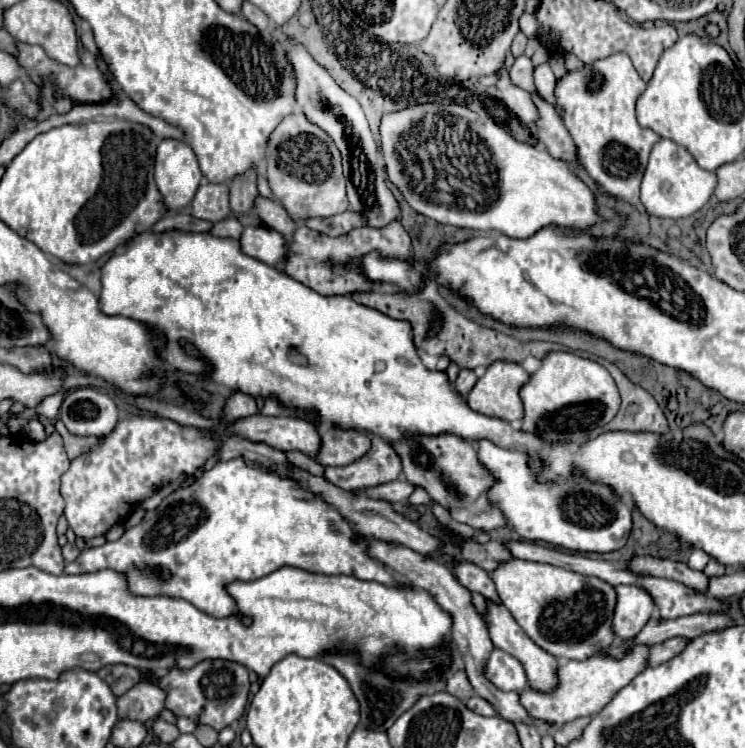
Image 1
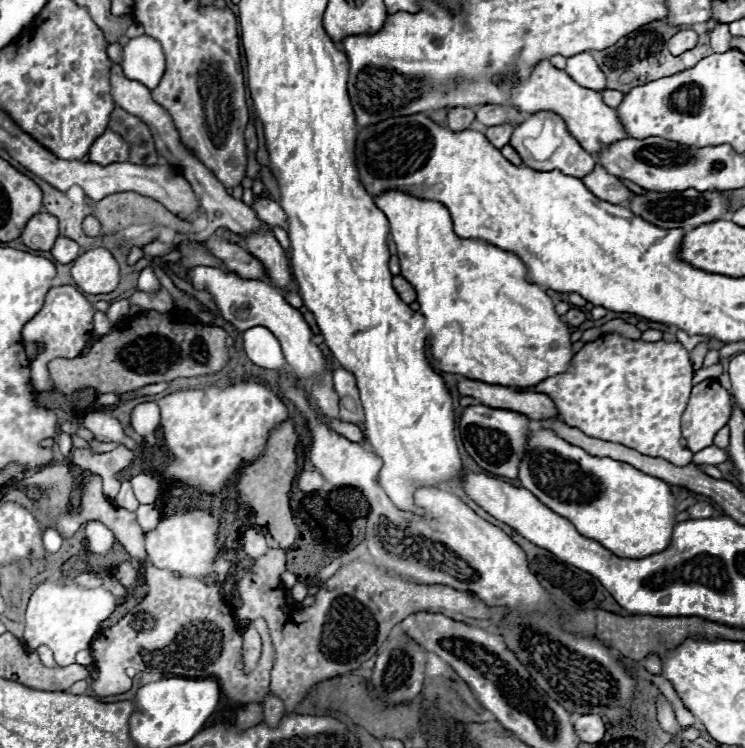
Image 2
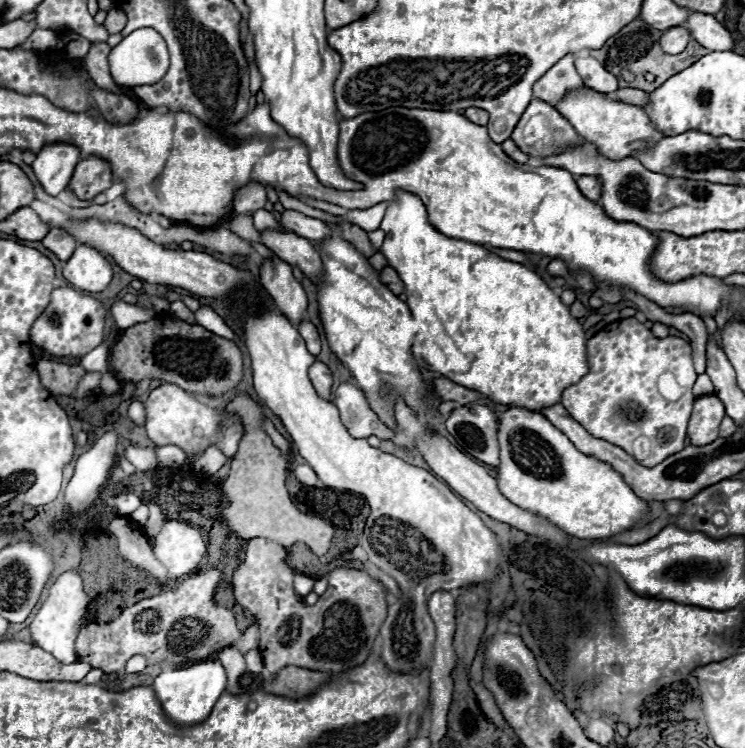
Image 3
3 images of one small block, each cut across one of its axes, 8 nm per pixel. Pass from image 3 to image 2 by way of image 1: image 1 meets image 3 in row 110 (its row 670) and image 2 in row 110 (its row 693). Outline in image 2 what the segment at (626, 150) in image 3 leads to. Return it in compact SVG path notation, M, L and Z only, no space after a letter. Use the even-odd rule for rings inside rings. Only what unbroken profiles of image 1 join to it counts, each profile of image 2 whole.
M548 60L540 62L532 70L532 74L526 82L512 88L512 102L524 114L534 114L538 110L552 110L552 112L560 114L564 118L570 134L590 154L606 150L610 146L610 142L618 142L618 138L630 138L620 122L616 108L606 106L600 92L578 86L564 70L554 68Z

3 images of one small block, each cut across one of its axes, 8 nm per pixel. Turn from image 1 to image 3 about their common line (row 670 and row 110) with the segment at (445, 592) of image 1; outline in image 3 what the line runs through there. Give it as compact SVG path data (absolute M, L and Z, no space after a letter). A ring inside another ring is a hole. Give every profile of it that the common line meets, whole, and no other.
M466 108L464 116L474 122L474 124L480 124L480 126L486 126L488 124L488 112L482 110L482 108Z

